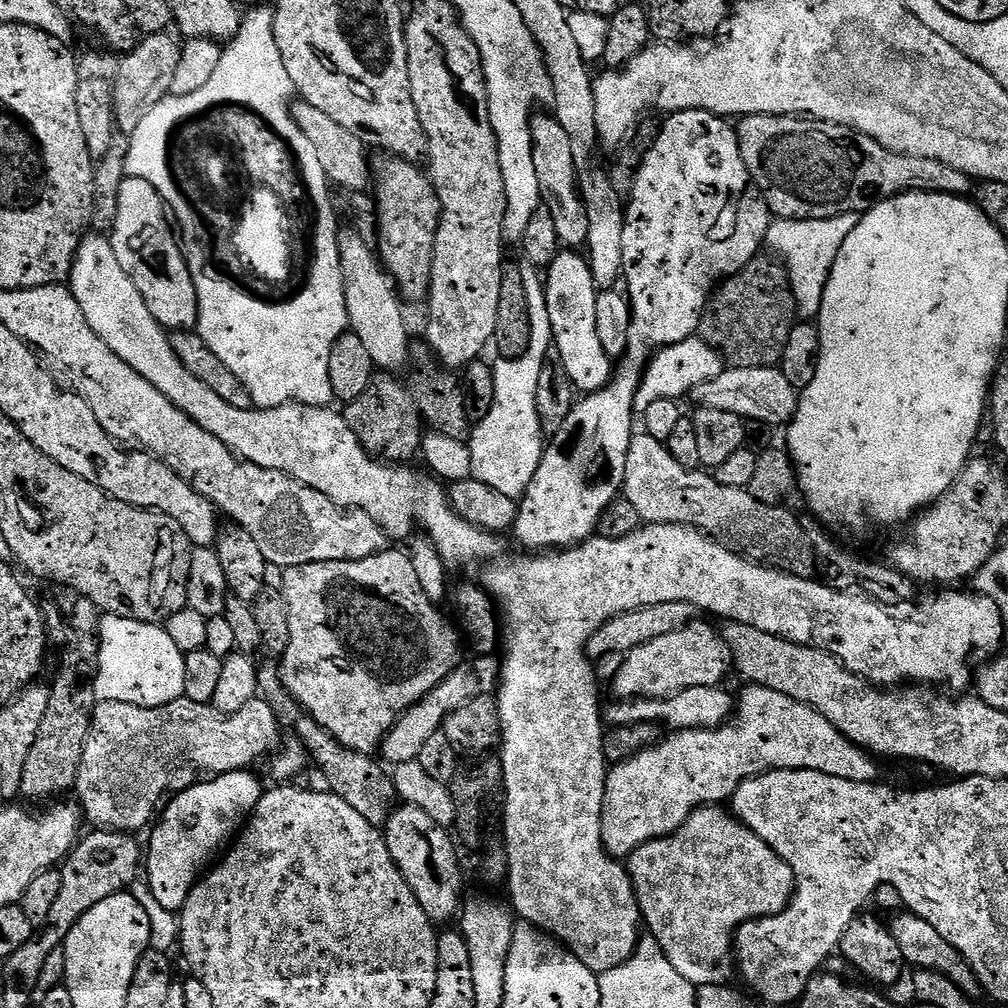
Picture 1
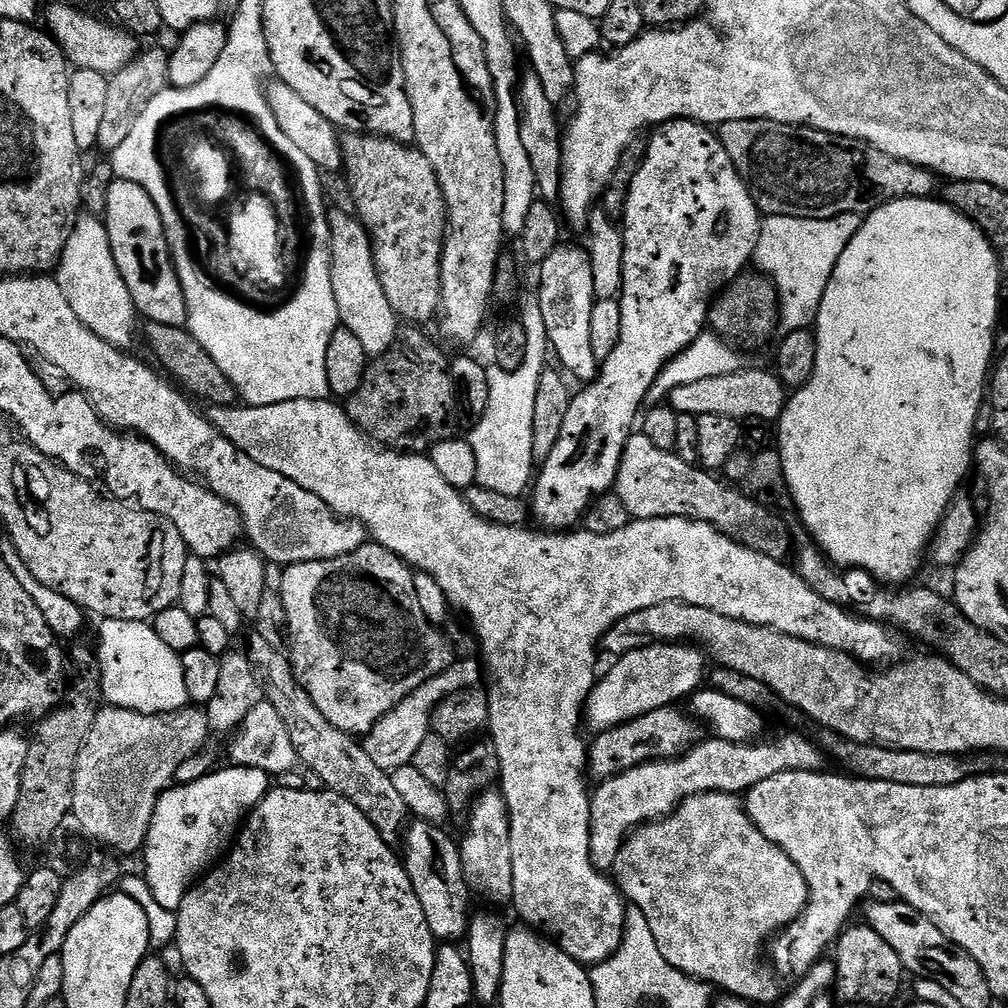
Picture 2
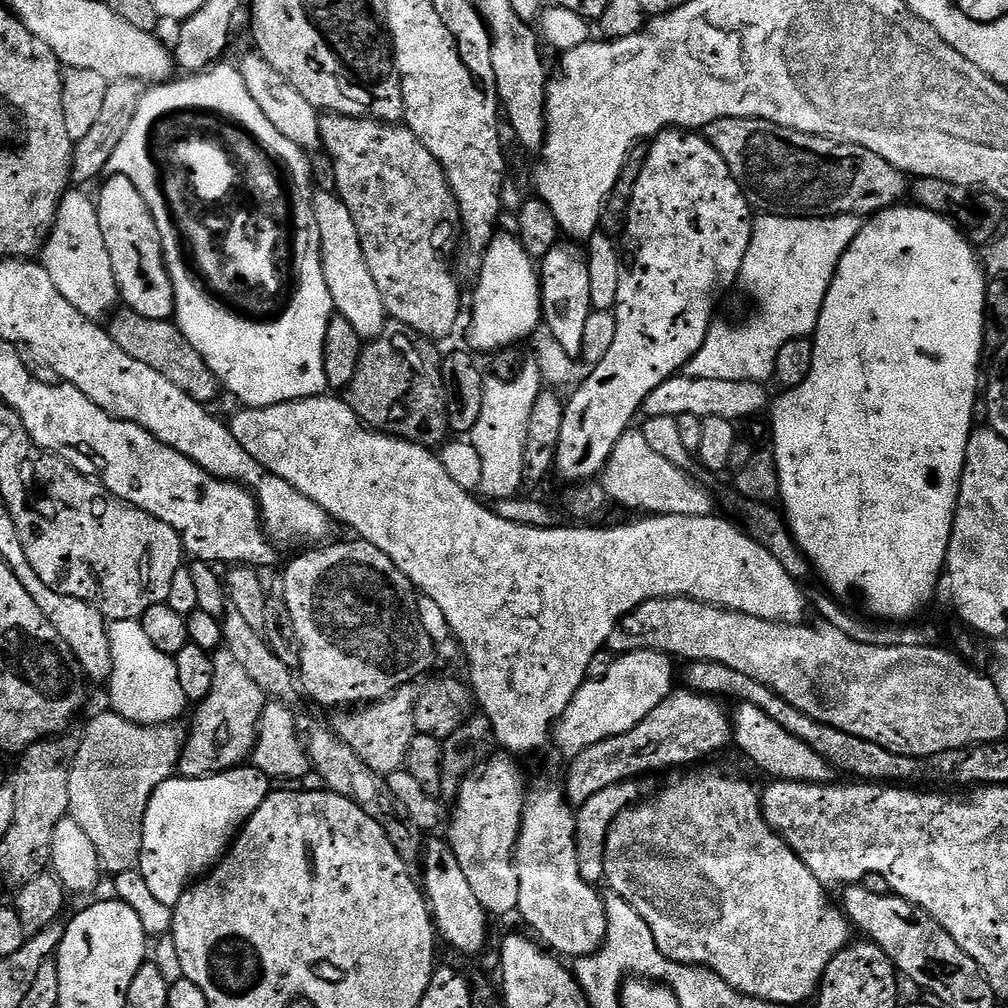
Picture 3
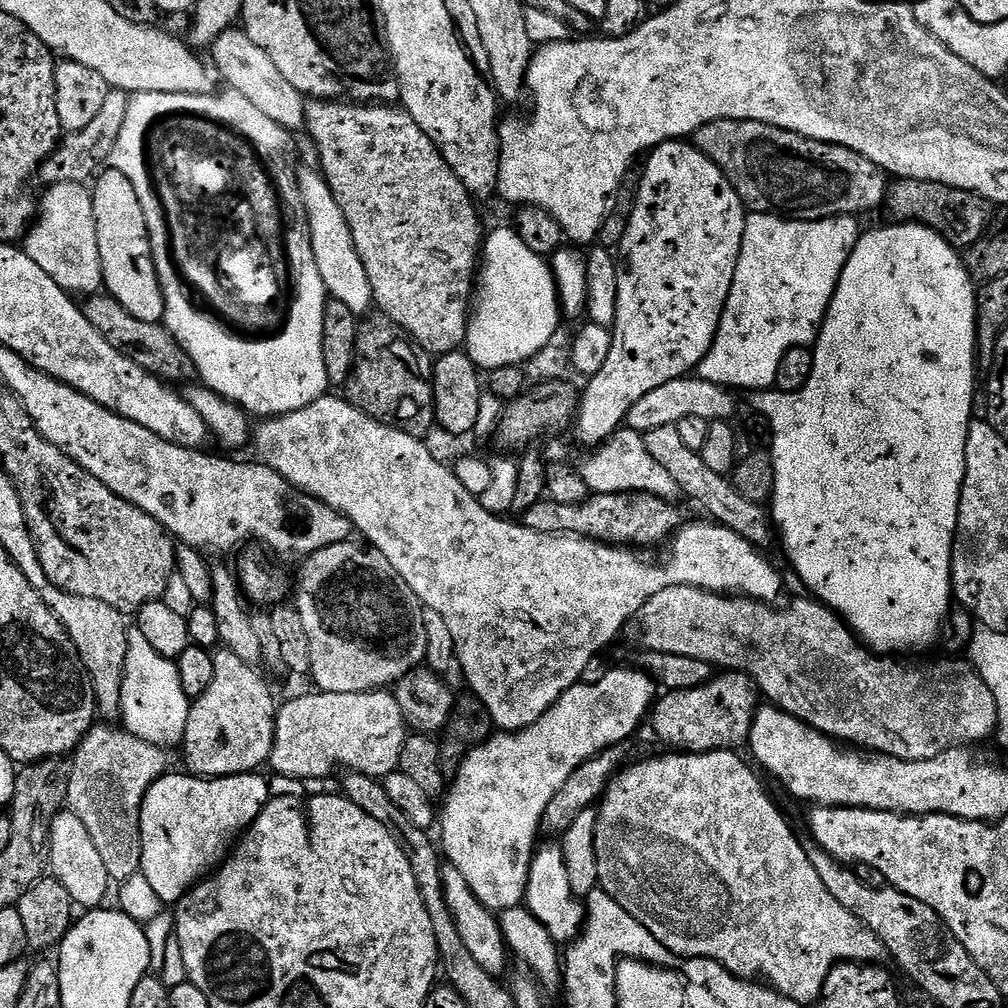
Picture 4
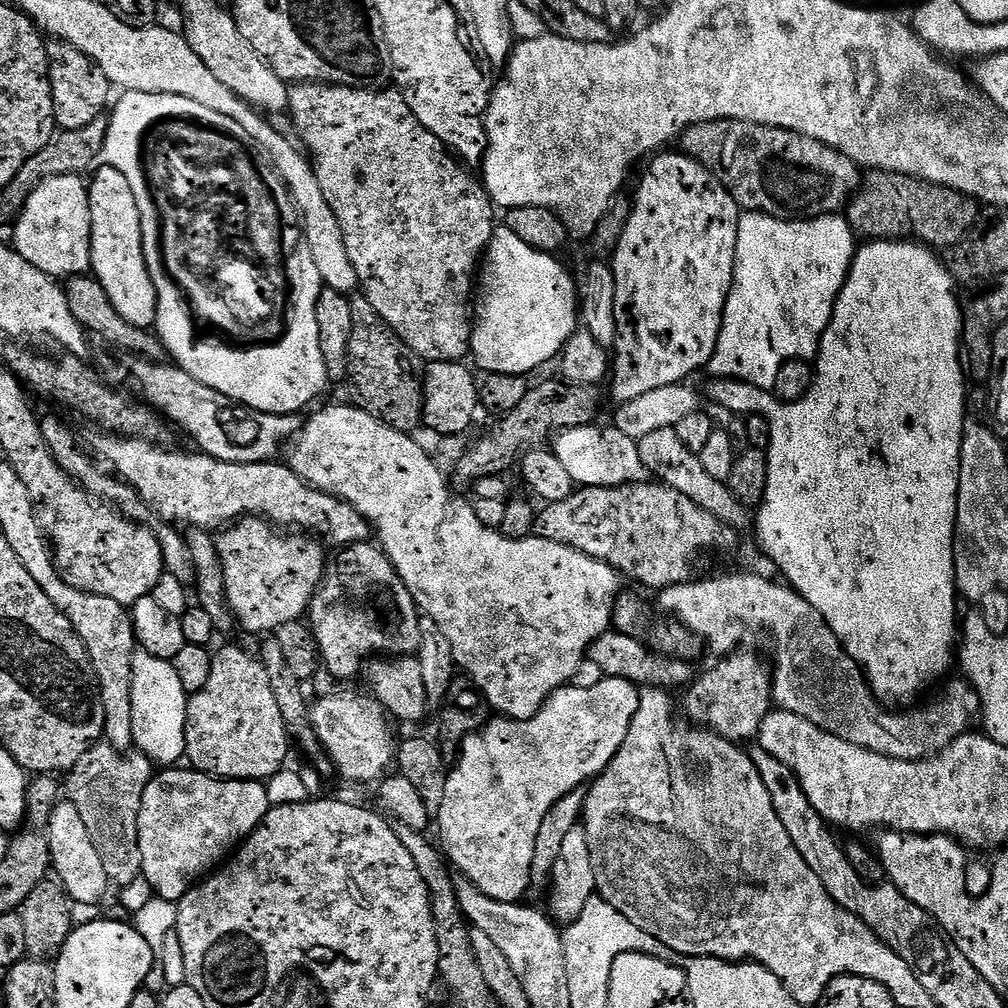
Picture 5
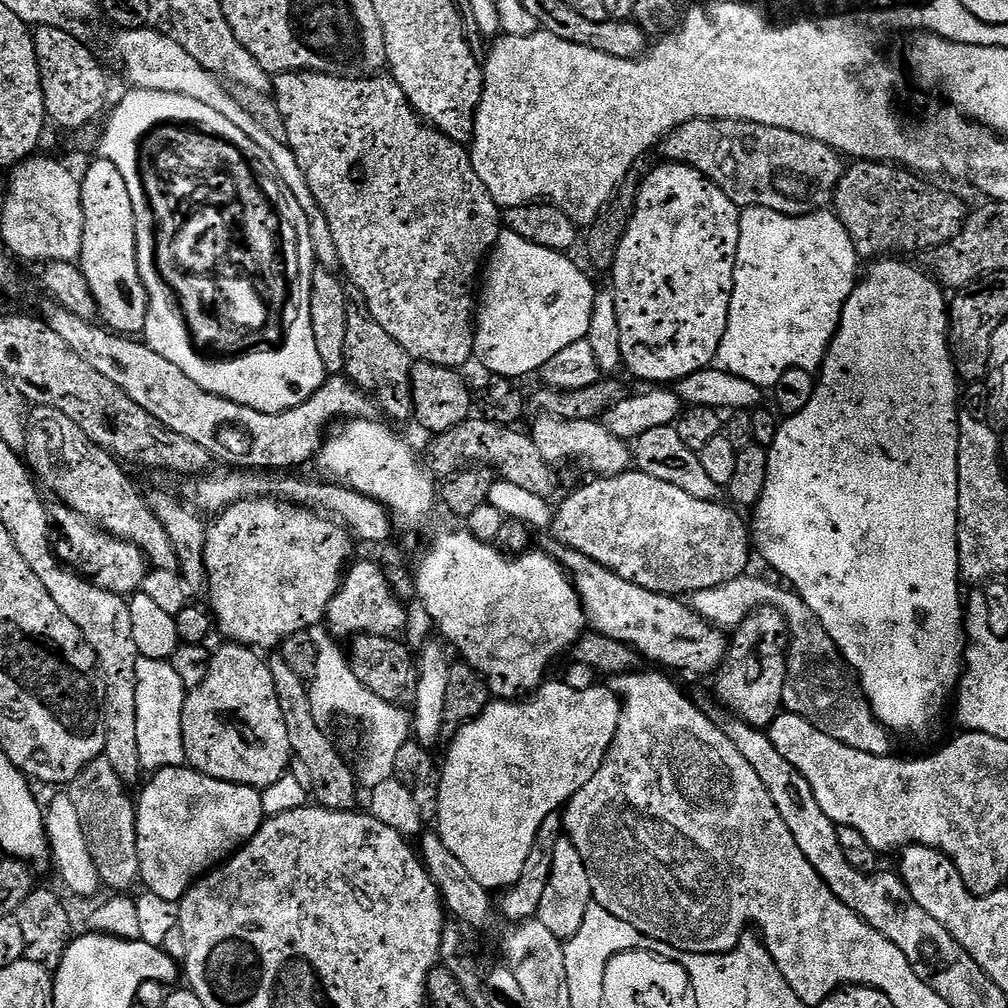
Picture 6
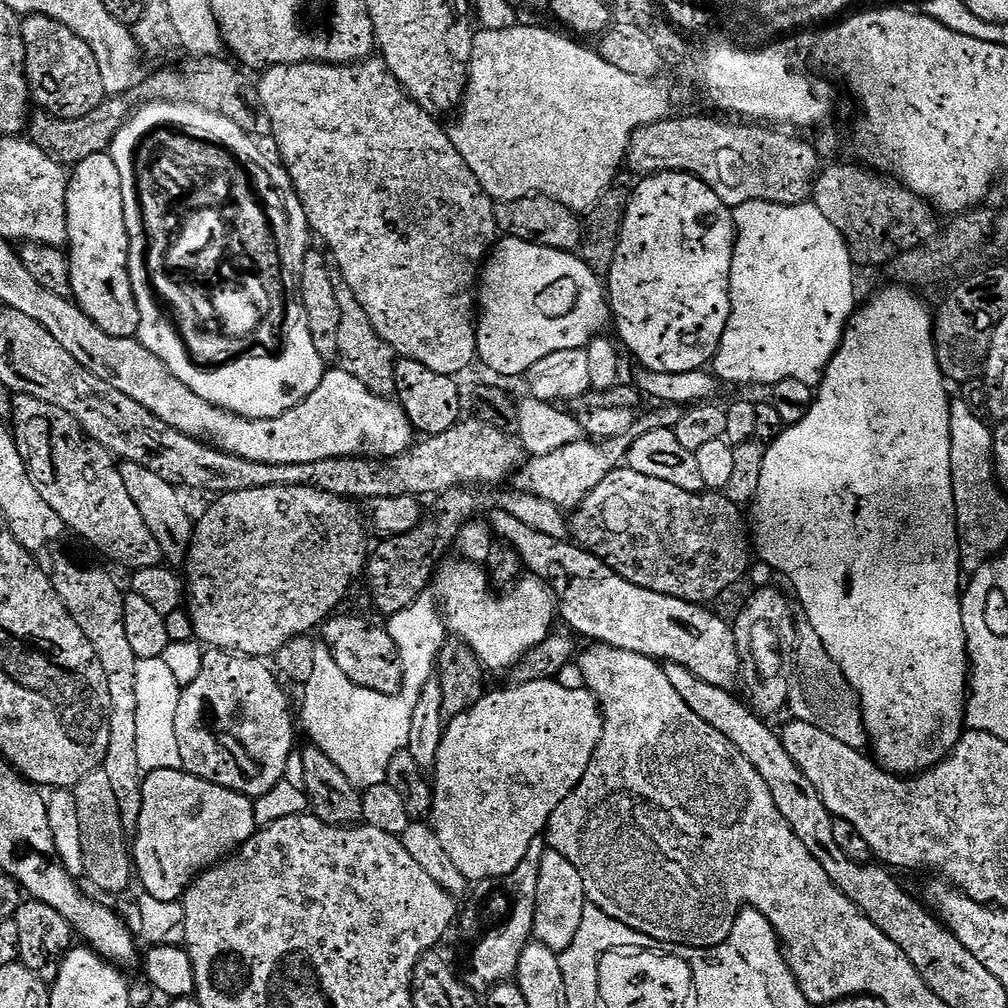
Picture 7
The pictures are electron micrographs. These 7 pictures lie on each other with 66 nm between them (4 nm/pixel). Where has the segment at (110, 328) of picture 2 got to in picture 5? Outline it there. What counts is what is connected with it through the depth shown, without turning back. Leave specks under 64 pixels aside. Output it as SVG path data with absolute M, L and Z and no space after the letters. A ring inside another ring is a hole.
M80 174L47 177L26 198L11 232L16 253L48 276L85 275L92 266L92 223L85 177Z

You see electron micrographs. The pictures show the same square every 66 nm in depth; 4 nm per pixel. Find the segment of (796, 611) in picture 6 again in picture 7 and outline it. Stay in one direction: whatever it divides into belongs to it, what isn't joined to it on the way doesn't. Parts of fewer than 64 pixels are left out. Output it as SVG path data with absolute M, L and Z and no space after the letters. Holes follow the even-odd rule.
M807 622L799 625L796 637L794 675L788 689L788 708L795 719L810 726L818 726L818 730L826 730L826 734L838 738L838 742L846 742L846 746L861 750L869 747L860 695L850 686L838 662L830 658L830 650L822 646L822 638L818 638L818 634Z

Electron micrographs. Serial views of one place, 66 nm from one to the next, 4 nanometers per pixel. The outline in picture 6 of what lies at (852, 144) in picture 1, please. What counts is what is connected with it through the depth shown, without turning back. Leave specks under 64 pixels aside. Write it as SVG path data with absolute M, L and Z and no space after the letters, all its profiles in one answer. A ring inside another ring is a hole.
M745 120L686 122L664 137L663 148L665 161L698 170L741 209L765 208L787 216L808 216L827 209L846 167L841 153L814 138Z

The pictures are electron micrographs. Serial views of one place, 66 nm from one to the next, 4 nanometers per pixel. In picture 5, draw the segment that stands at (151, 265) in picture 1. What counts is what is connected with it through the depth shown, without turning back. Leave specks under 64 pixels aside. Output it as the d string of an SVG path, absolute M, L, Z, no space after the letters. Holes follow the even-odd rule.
M107 166L93 174L88 184L90 198L90 222L92 223L92 266L91 275L106 290L106 298L114 302L114 310L130 322L135 328L151 329L156 322L156 291L154 282L150 282L150 274L146 270L146 258L142 254L142 218L138 218L138 206L134 203L134 194L130 191L130 182L118 170Z

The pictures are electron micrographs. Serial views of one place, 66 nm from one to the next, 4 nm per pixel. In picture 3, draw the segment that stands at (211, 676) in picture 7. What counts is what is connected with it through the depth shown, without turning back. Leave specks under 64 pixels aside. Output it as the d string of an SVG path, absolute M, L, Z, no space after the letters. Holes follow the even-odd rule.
M226 650L213 655L214 686L205 700L199 701L196 717L190 723L188 741L180 756L179 775L184 778L207 776L239 768L255 752L258 743L260 719L266 697L263 690L246 674L242 662Z

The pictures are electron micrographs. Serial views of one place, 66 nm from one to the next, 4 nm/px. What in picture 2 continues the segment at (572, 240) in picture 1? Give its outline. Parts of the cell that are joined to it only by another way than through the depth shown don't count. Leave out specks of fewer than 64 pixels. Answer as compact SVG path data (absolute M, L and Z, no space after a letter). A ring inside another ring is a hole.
M535 74L521 79L518 84L518 103L520 105L520 133L522 146L526 146L526 154L530 154L530 166L534 166L536 191L544 202L560 200L560 185L564 178L564 132L562 120L556 117L557 105L546 98L546 90L542 90L542 82Z

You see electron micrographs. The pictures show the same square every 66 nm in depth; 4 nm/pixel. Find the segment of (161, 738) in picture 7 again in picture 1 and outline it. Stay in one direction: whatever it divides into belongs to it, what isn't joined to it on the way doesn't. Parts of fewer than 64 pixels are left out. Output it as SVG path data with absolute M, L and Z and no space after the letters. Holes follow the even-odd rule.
M125 616L100 617L100 669L96 699L130 702L130 706L157 708L184 699L186 653L178 650L167 627L131 620Z

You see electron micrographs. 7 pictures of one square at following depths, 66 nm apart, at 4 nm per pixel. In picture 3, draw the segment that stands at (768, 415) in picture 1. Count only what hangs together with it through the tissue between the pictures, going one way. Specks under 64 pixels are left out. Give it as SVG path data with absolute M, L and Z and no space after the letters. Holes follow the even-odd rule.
M677 374L649 394L642 412L645 417L694 414L701 418L713 416L733 422L747 421L753 416L761 415L769 407L770 395L766 389L764 384L754 382L721 382L719 378L690 378Z

